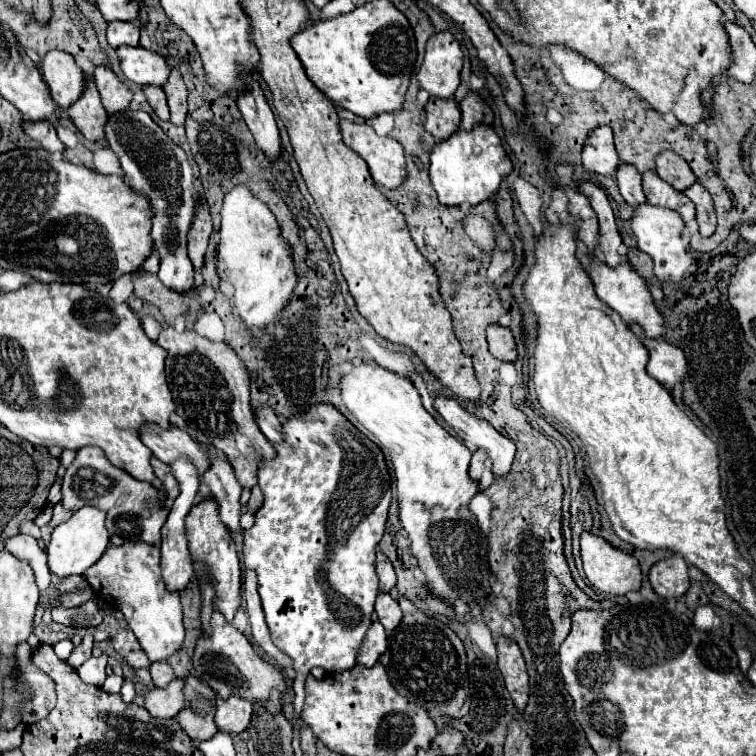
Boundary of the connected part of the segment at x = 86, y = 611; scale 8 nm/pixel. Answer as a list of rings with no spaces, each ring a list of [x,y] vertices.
[[[90,599],[88,603],[72,609],[54,607],[52,619],[56,623],[70,625],[70,627],[98,627],[102,623],[102,615],[100,615],[100,609],[96,607],[96,599]]]

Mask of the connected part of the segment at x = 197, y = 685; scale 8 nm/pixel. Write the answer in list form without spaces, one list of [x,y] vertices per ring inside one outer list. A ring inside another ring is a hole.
[[[186,677],[184,695],[188,705],[178,713],[178,723],[194,741],[212,739],[218,733],[218,727],[214,725],[216,693],[208,687],[208,683],[196,677]]]

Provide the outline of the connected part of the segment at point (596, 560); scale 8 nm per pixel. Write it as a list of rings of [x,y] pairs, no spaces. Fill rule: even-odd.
[[[592,533],[580,535],[580,549],[582,549],[584,573],[594,589],[610,593],[610,595],[626,595],[628,591],[640,589],[642,575],[640,575],[640,565],[638,565],[636,557],[612,547],[608,541],[604,541],[602,537],[592,535]]]

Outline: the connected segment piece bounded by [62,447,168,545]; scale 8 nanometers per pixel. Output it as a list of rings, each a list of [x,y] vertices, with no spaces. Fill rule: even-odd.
[[[84,447],[76,453],[76,459],[66,469],[62,483],[62,505],[70,511],[80,509],[80,505],[94,505],[108,509],[106,527],[110,533],[120,535],[124,541],[160,545],[160,529],[168,517],[166,493],[150,483],[138,481],[126,471],[110,465],[98,447]]]

